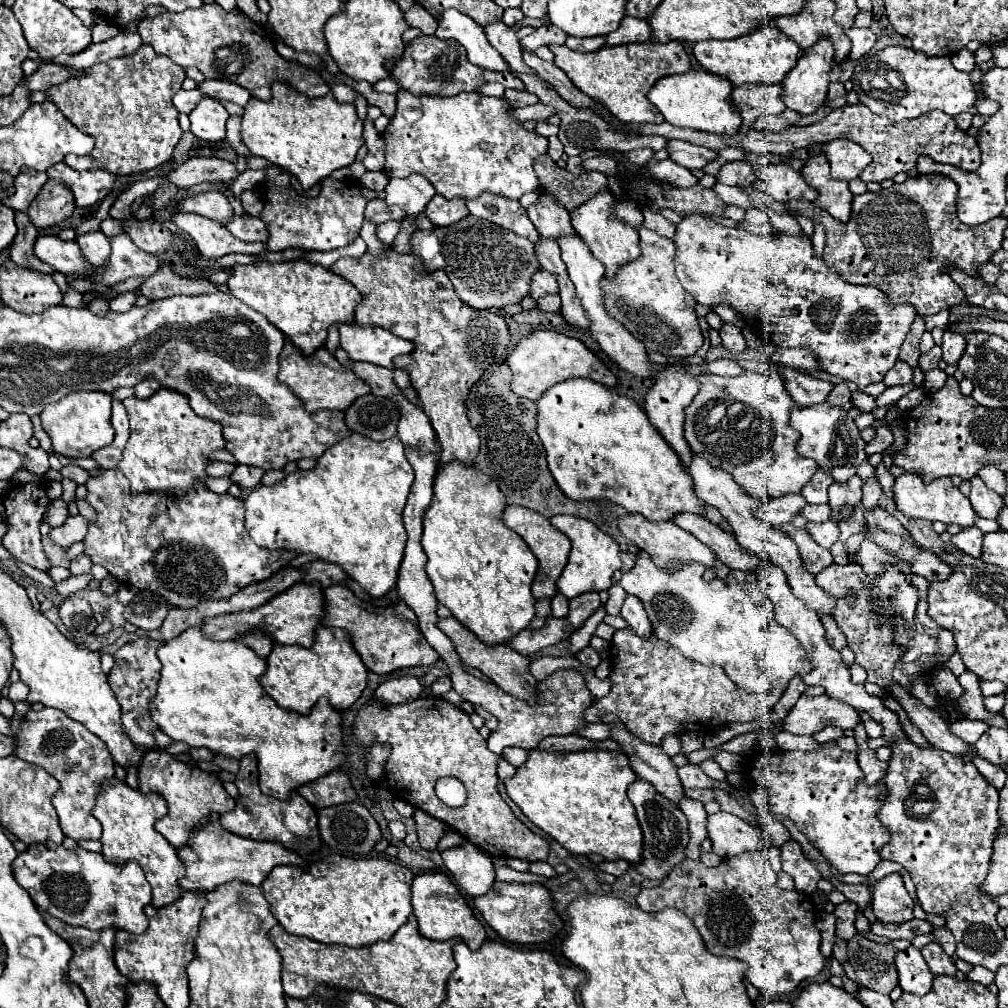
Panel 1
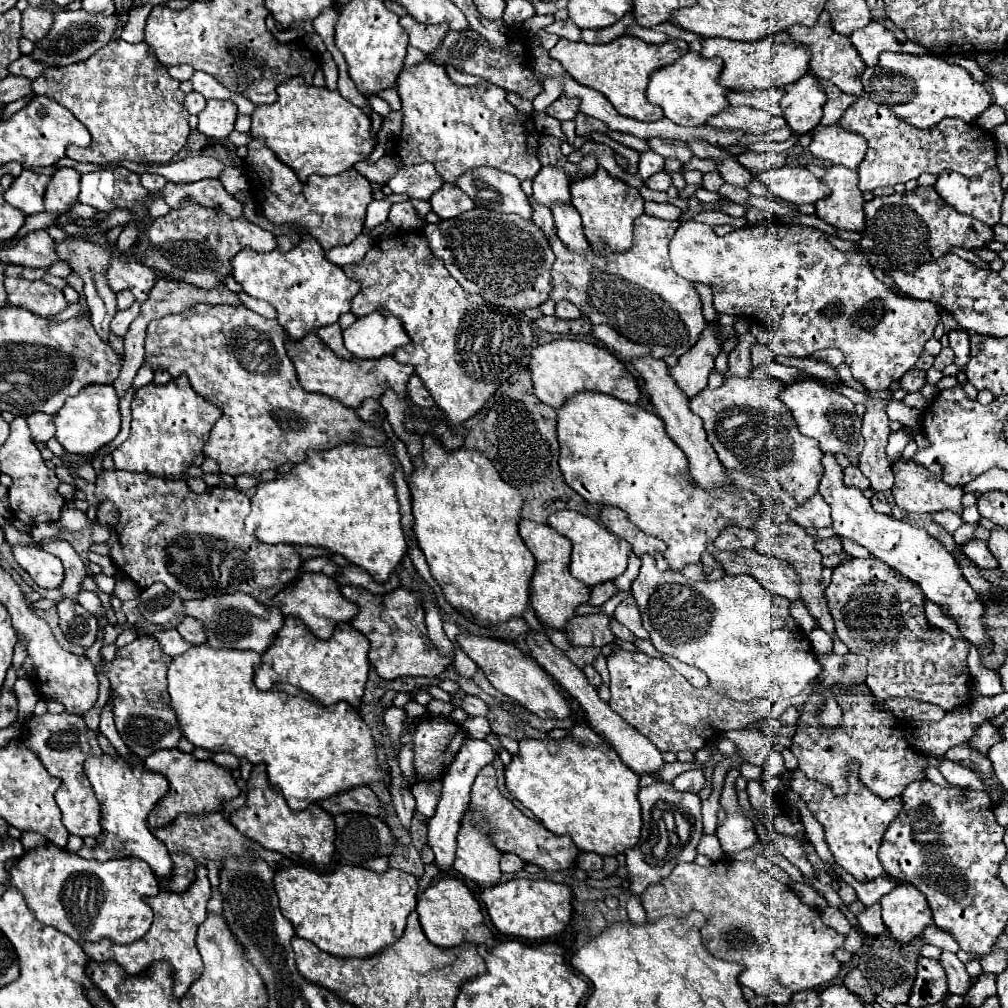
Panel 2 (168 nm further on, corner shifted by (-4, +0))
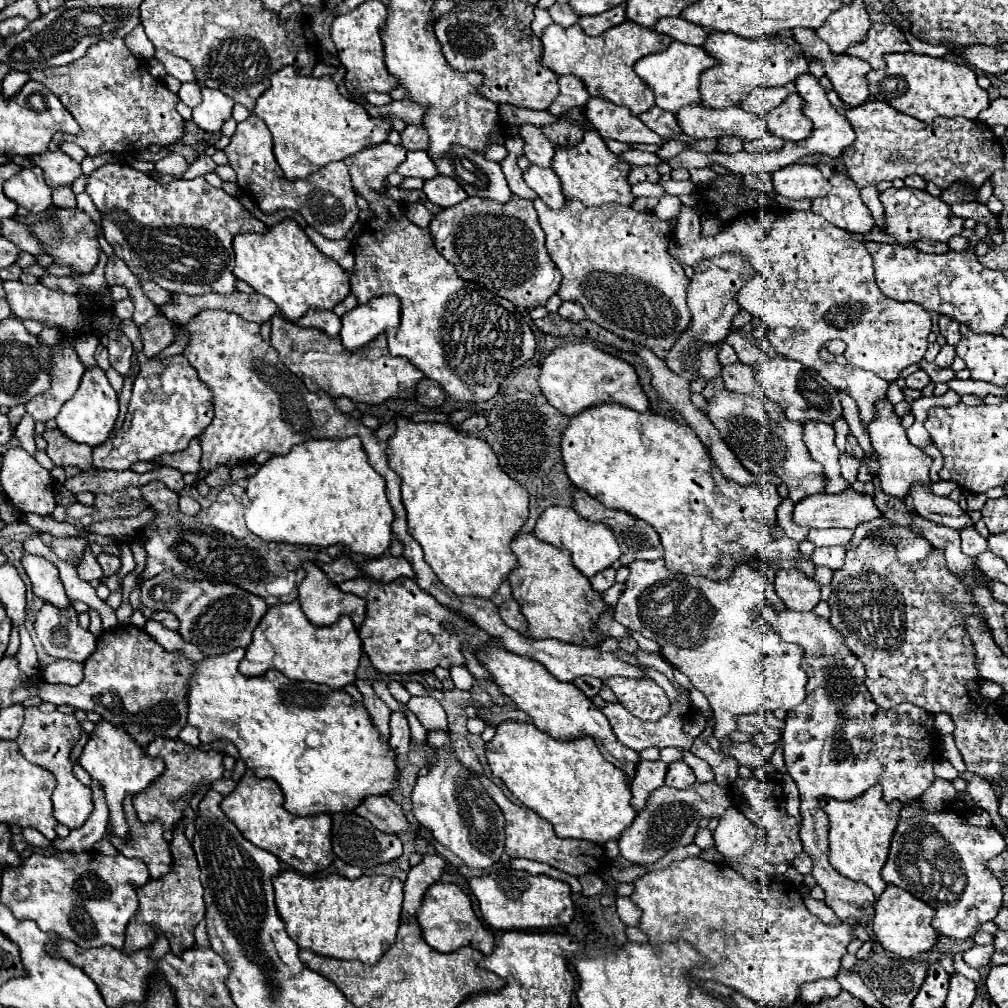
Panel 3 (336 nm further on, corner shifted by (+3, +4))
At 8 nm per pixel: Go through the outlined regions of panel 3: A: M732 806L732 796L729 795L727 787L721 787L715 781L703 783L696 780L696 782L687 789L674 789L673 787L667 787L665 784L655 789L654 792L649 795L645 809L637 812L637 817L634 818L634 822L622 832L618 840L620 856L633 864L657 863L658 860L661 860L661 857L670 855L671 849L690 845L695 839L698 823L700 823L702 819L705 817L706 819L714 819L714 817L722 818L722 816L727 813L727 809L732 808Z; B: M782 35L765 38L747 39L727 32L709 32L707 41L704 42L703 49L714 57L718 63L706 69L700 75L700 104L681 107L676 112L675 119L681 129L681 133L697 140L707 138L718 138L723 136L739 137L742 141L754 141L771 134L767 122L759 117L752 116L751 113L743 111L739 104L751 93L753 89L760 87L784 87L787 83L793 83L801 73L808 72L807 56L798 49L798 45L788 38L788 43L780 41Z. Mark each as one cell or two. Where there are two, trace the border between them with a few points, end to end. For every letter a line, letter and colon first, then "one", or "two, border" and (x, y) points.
A: one
B: two, border (699, 105), (707, 108), (725, 108), (733, 104), (738, 105)

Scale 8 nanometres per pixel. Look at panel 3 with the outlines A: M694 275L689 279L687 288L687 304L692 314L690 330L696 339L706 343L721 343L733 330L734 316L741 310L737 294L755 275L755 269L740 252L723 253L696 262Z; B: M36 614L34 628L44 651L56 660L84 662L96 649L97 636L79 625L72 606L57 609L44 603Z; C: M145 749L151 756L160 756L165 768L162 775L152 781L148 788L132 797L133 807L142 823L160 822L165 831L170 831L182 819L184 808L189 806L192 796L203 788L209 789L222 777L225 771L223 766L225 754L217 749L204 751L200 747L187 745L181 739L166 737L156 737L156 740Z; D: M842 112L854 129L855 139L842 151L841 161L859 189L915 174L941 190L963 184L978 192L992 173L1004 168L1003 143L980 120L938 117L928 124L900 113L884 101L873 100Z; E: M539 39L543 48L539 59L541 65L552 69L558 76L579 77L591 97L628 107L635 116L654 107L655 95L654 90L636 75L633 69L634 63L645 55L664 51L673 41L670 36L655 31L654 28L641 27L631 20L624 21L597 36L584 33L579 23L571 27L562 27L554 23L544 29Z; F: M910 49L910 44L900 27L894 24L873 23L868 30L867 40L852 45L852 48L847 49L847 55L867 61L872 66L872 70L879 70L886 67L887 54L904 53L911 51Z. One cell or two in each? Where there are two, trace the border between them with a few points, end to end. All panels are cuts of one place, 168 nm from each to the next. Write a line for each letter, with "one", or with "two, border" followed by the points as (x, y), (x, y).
A: one
B: one
C: one
D: one
E: one
F: one

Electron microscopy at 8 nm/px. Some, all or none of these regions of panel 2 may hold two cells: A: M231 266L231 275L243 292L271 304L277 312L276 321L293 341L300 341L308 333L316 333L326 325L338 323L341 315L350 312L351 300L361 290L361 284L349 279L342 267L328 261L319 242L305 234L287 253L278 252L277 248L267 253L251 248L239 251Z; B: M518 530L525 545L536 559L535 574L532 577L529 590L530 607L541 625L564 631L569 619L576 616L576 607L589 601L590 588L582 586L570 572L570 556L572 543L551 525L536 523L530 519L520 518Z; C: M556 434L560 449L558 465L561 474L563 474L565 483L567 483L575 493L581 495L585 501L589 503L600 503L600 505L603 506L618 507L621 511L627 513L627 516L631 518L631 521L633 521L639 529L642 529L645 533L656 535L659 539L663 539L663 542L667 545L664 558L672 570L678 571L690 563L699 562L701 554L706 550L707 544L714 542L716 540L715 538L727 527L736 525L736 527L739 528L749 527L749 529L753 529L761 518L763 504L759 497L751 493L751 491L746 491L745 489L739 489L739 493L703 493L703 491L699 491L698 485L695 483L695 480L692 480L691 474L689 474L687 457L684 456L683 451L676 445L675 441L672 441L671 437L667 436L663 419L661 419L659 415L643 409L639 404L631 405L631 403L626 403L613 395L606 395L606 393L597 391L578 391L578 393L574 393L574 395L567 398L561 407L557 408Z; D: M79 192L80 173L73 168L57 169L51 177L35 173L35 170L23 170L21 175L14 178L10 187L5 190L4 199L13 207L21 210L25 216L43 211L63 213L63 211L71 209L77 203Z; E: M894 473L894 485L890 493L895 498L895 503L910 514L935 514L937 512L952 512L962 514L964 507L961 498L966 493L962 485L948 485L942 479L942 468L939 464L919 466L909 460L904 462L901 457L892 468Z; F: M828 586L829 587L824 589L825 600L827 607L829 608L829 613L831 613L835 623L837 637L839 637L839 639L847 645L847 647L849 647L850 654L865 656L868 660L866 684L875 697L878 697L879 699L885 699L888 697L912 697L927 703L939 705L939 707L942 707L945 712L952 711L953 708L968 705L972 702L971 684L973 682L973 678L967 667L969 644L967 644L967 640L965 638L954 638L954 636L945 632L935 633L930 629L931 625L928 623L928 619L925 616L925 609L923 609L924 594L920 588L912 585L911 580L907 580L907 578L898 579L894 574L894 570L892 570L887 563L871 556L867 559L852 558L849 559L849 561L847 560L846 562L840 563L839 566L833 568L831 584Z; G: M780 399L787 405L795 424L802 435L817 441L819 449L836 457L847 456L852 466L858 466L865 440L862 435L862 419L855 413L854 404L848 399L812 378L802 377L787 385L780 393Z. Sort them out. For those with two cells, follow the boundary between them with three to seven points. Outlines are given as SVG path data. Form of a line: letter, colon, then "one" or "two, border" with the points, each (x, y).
A: one
B: one
C: one
D: two, border (50, 177), (42, 198), (44, 210)
E: one
F: one
G: one

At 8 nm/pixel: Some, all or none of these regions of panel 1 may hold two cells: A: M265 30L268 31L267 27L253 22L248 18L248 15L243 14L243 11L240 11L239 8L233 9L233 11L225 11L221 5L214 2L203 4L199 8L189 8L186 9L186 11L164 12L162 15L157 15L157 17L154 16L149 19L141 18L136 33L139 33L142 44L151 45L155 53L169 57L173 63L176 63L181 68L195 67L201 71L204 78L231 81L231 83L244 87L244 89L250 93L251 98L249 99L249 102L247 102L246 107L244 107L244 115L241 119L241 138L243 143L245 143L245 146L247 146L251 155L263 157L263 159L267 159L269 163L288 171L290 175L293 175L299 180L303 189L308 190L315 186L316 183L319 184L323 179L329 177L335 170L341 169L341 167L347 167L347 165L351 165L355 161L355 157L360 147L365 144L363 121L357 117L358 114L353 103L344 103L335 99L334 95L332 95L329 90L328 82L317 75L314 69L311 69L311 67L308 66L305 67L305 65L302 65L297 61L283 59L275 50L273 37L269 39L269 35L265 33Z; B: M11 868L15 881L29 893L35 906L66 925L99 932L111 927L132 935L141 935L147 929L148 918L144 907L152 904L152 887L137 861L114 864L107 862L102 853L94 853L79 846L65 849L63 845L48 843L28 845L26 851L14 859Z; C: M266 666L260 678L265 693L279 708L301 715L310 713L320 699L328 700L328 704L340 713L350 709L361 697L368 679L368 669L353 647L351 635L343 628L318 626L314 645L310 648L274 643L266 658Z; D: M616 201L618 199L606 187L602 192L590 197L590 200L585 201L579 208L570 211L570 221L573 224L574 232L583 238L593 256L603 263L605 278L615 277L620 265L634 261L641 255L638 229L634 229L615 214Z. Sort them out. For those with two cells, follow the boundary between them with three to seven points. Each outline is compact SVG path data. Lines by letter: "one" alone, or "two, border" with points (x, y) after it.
A: two, border (330, 92), (309, 97), (291, 84), (276, 80), (270, 86), (269, 98), (251, 98)
B: one
C: one
D: one

